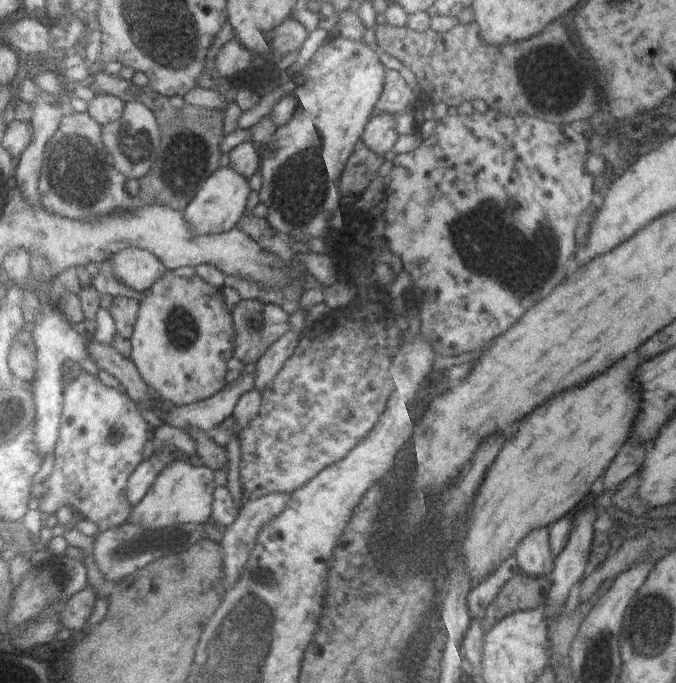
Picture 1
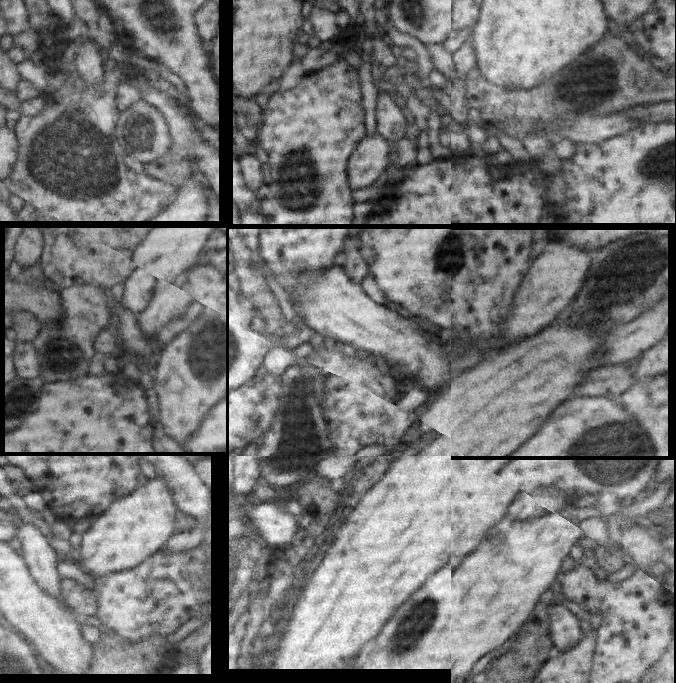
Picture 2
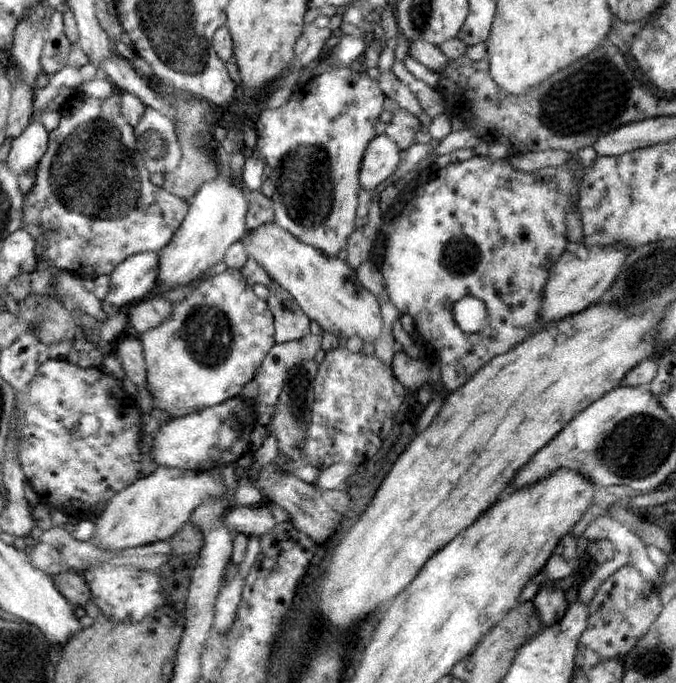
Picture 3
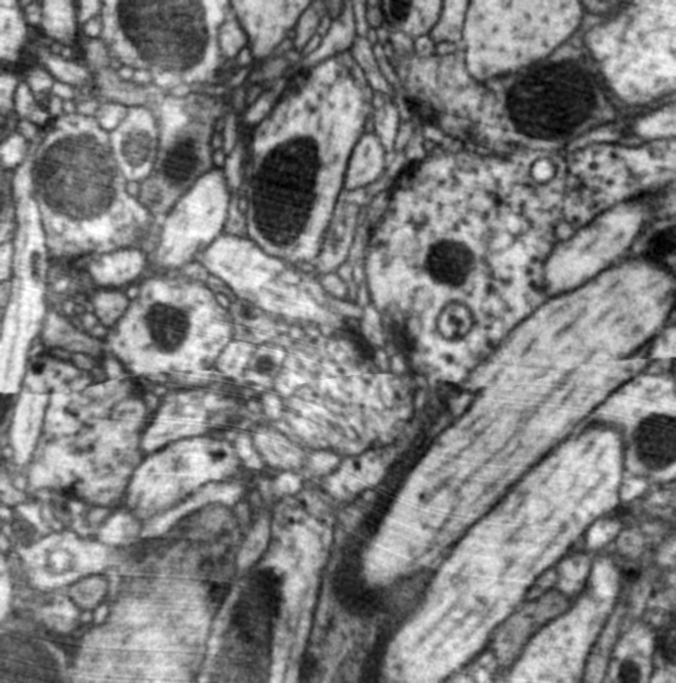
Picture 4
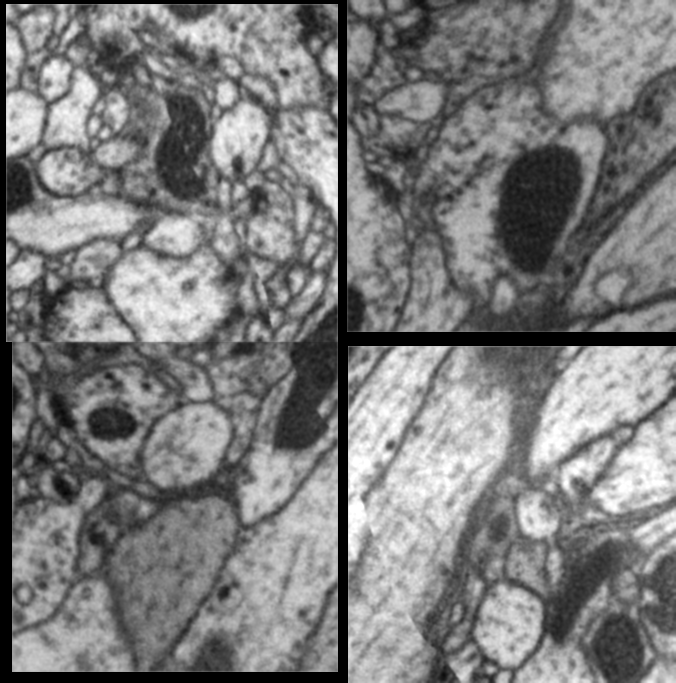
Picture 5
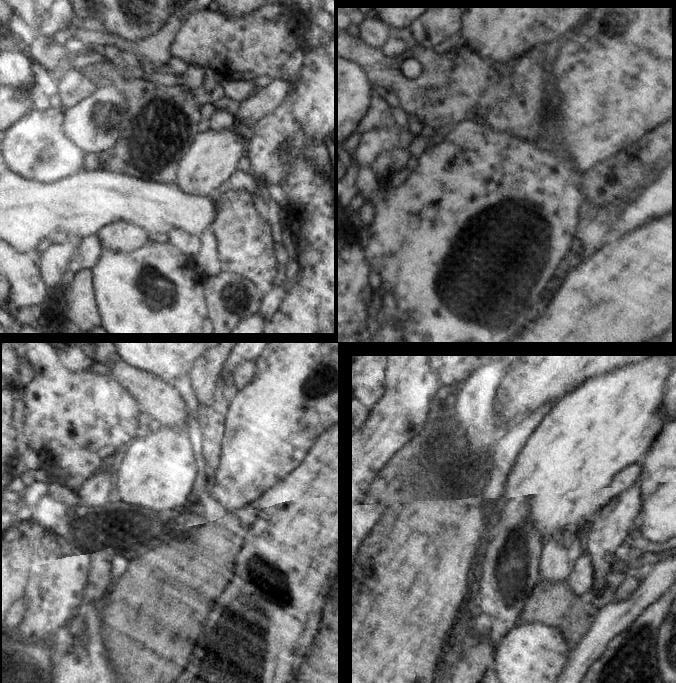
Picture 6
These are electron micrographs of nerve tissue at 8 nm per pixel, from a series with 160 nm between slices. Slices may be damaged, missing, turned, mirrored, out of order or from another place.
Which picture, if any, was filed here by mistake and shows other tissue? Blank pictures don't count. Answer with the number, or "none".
none

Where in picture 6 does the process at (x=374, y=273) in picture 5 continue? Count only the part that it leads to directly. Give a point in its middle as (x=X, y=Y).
(x=318, y=362)

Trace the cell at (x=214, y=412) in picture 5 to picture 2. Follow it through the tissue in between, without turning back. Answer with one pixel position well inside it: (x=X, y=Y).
(x=138, y=525)

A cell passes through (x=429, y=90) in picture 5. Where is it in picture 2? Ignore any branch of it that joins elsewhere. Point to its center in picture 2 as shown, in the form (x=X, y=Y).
(x=370, y=162)

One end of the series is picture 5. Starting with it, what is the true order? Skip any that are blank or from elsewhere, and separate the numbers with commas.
5, 6, 1, 4, 3, 2

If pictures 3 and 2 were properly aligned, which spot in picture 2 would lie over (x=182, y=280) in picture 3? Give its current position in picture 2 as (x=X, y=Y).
(x=163, y=268)

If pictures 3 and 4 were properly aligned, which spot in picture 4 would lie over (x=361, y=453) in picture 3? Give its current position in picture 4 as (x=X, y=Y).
(x=374, y=445)

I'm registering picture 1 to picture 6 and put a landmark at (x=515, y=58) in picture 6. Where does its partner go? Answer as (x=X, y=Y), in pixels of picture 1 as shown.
(x=521, y=27)

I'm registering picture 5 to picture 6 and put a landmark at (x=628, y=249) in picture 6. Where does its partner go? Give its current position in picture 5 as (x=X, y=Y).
(x=656, y=215)

